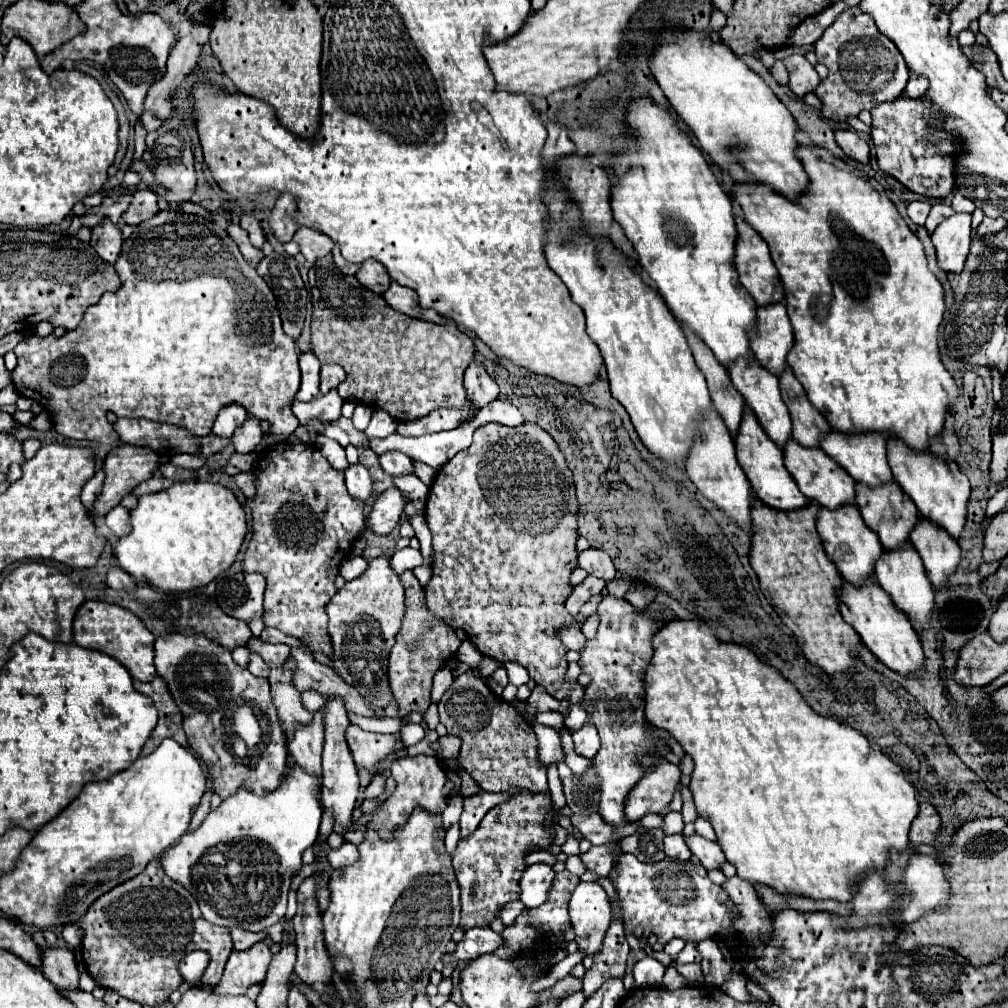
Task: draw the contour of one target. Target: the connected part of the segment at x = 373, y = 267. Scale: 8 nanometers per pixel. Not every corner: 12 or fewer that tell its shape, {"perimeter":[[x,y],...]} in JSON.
{"perimeter":[[364,261],[356,279],[382,295],[392,283],[386,267]]}

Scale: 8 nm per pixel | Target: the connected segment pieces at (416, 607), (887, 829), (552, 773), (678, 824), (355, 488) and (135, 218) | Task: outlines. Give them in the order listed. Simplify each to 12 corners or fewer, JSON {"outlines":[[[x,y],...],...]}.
{"outlines":[[[412,571],[390,653],[398,717],[424,713],[432,679],[458,653]],[[706,623],[646,717],[740,879],[888,925],[950,899],[914,787]],[[556,763],[548,765],[548,789],[558,807],[564,807],[564,791]],[[682,813],[664,815],[666,835],[682,833]],[[362,463],[348,465],[346,487],[352,497],[368,501],[372,479]],[[136,191],[122,221],[140,225],[158,213],[156,193]]]}

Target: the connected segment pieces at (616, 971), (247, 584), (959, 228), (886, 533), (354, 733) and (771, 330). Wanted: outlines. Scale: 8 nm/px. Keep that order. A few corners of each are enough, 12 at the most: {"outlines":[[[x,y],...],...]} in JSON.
{"outlines":[[[612,919],[602,951],[584,975],[590,997],[600,985],[624,977],[630,953],[624,923]],[[260,573],[218,581],[216,601],[234,619],[260,619]],[[970,215],[932,233],[942,271],[960,273],[970,249]],[[896,481],[856,485],[866,525],[888,551],[908,541],[918,509]],[[346,729],[356,767],[372,771],[400,745],[394,735]],[[784,303],[756,309],[748,333],[756,359],[786,367],[794,333]]]}

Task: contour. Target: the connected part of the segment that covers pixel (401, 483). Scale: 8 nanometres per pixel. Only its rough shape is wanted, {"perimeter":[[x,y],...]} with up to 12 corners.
{"perimeter":[[416,475],[394,477],[408,501],[426,499],[428,487]]}

